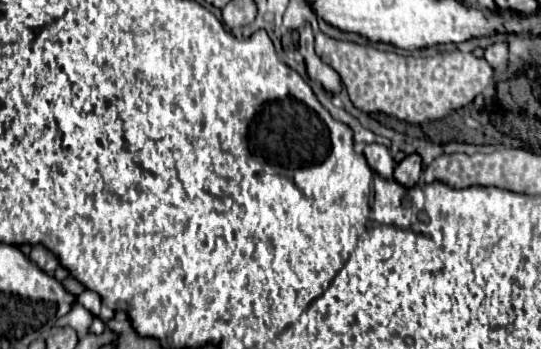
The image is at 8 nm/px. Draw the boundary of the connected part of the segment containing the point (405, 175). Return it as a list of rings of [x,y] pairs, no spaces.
[[[411,153],[411,155],[407,155],[403,161],[397,163],[393,177],[395,177],[397,183],[401,183],[401,185],[405,185],[405,187],[413,187],[413,185],[417,185],[419,179],[421,179],[421,169],[423,169],[421,157],[419,157],[417,153]]]

